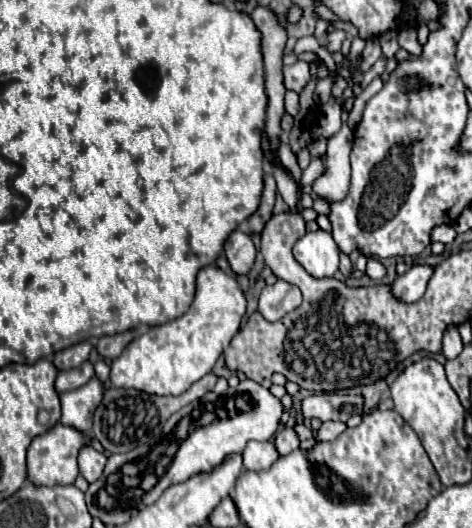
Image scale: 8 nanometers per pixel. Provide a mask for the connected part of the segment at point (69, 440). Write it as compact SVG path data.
M56 424L46 434L34 438L34 442L28 448L28 480L34 484L74 484L78 478L78 452L82 450L82 444L92 444L92 436L76 430L74 426Z

